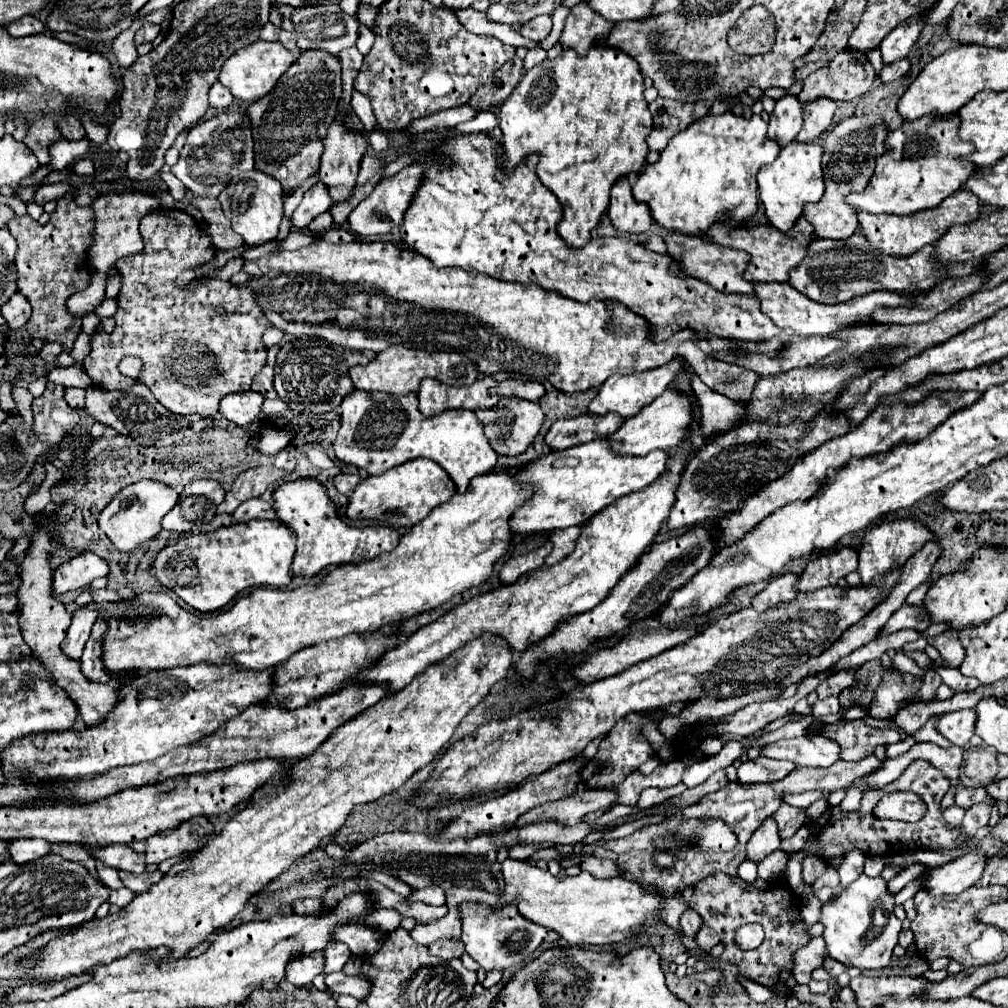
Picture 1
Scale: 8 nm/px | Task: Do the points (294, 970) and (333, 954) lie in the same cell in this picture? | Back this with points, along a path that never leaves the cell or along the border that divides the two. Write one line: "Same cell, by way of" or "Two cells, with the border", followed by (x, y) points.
Two cells, with the border (312, 984), (314, 977), (316, 977), (318, 973), (321, 973), (323, 971), (323, 952)

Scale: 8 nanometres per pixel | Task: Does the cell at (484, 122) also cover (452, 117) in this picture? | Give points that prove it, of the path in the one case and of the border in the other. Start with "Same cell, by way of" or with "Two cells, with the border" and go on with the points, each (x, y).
Two cells, with the border (451, 128), (456, 127), (460, 123), (475, 118), (475, 116), (477, 116), (478, 113)

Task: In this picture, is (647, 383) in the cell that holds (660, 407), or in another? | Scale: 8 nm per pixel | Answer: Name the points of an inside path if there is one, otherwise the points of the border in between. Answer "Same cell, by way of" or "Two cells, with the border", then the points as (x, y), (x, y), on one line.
Two cells, with the border (625, 420), (637, 415), (637, 412), (640, 412), (642, 407), (652, 403), (656, 397), (659, 397), (672, 385)

